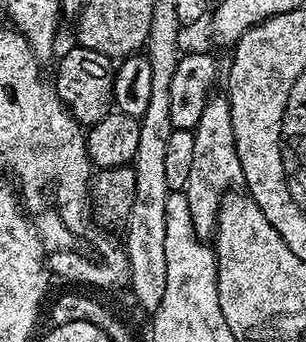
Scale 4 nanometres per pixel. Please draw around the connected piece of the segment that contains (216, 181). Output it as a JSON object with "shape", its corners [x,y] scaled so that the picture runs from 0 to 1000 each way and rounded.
{"shape":[[[696,275],[680,284],[673,322],[660,322],[660,345],[647,345],[647,368],[634,377],[634,477],[621,485],[621,520],[598,558],[614,582],[634,684],[647,699],[680,708],[703,693],[719,596],[794,520],[791,474],[778,474],[778,439],[765,415],[745,284]]]}

